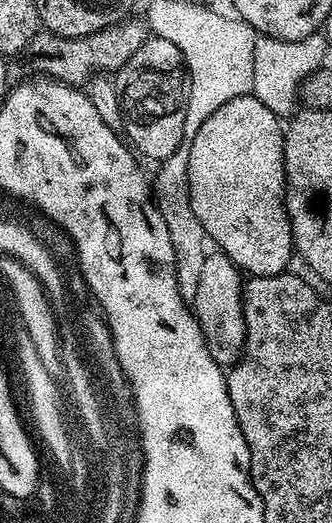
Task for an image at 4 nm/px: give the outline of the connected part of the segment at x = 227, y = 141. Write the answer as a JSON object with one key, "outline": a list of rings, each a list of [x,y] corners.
{"outline":[[[251,93],[232,97],[196,133],[189,136],[188,185],[192,213],[219,252],[227,255],[247,276],[281,275],[295,254],[290,218],[286,212],[286,170],[284,169],[284,127],[279,116]]]}

